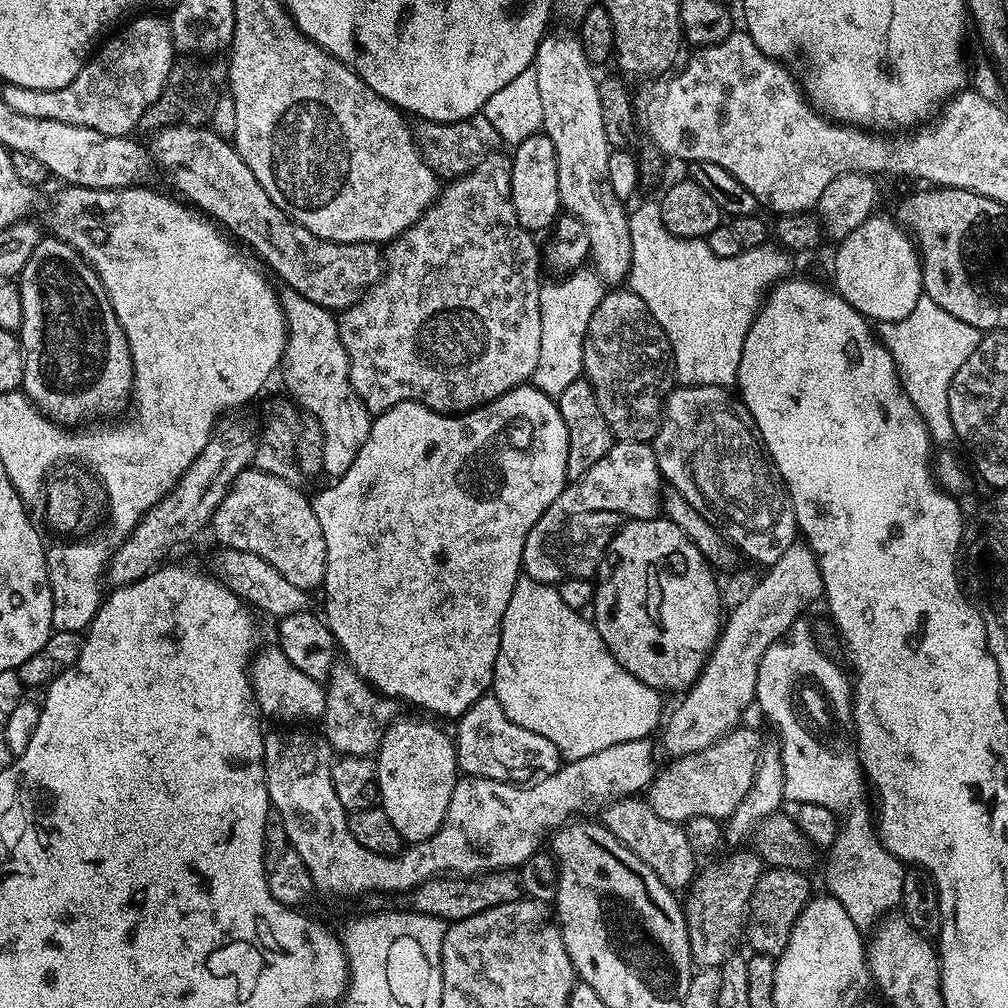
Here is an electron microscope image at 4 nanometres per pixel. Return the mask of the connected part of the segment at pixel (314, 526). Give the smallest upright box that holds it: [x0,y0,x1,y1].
[211,466,326,590]

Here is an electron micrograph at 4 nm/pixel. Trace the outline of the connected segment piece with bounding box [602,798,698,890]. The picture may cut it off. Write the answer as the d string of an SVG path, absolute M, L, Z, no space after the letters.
M617 798L605 803L603 808L604 827L610 830L610 834L614 834L614 838L618 838L618 842L638 854L638 858L642 858L642 862L646 862L646 866L658 874L665 886L673 890L684 890L691 885L698 871L698 858L690 850L690 842L686 842L681 825L666 822L666 818L658 818L658 814L654 814L644 798Z

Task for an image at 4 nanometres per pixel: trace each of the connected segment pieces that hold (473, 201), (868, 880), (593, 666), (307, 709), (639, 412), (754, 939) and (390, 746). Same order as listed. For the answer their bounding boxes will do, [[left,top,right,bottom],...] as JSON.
[[339,154,542,414],[754,618,906,930],[491,574,662,761],[250,644,325,722],[584,286,677,444],[746,868,814,958],[374,720,458,844]]

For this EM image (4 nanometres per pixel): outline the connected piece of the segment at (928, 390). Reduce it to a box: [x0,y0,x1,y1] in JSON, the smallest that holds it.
[878,295,982,446]

